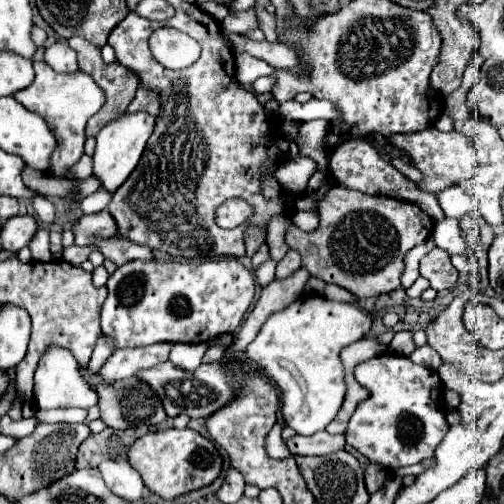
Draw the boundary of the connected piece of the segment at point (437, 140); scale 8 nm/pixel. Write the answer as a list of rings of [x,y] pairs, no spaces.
[[[429,128],[417,134],[397,134],[393,138],[389,138],[395,146],[407,150],[407,154],[411,156],[413,164],[417,170],[421,170],[425,174],[425,182],[421,182],[421,188],[437,194],[439,190],[453,186],[453,182],[457,180],[465,180],[465,178],[473,178],[473,174],[477,174],[477,154],[473,150],[473,146],[469,146],[469,136],[465,132],[441,132],[437,128]]]

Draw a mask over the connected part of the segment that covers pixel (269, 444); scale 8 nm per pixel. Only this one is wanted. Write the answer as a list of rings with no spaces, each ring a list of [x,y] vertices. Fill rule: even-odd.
[[[275,422],[273,428],[269,430],[267,438],[265,438],[265,450],[273,456],[273,458],[287,458],[289,456],[289,450],[287,446],[283,444],[281,440],[281,430],[283,430],[283,422]]]

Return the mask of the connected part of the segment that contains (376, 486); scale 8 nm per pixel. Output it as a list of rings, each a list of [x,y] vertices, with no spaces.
[[[369,464],[365,468],[365,484],[369,494],[375,494],[377,490],[381,490],[385,480],[387,480],[387,472],[379,464]]]

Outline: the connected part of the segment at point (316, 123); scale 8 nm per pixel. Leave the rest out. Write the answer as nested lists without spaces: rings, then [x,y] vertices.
[[[313,120],[313,122],[303,124],[301,136],[295,140],[299,144],[299,152],[303,156],[313,158],[319,164],[319,170],[327,170],[327,162],[329,162],[329,156],[331,156],[331,152],[321,150],[325,130],[327,130],[325,120]]]

